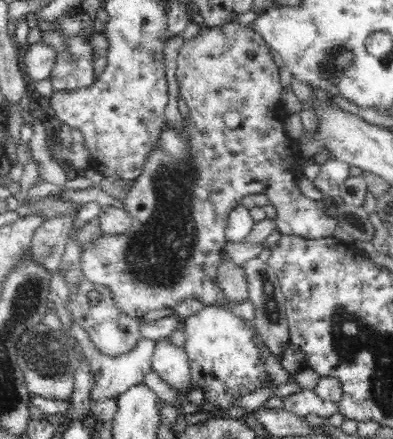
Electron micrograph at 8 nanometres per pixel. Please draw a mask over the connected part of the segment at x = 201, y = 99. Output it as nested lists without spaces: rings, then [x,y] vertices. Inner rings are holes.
[[[236,21],[226,22],[222,26],[208,26],[201,29],[200,32],[191,39],[186,39],[183,46],[179,49],[177,56],[177,70],[175,72],[176,81],[179,86],[182,98],[185,99],[186,106],[188,106],[188,118],[186,120],[182,118],[182,123],[188,131],[188,141],[171,126],[170,123],[164,123],[162,130],[160,130],[160,141],[158,146],[154,146],[154,150],[150,153],[150,156],[146,158],[144,162],[144,168],[142,168],[142,174],[138,176],[133,182],[131,190],[128,192],[126,199],[123,201],[125,212],[132,217],[132,226],[128,228],[128,232],[124,234],[105,234],[98,236],[96,242],[88,248],[82,250],[79,266],[83,271],[84,277],[94,285],[107,286],[112,291],[112,300],[116,303],[116,307],[122,310],[122,312],[134,317],[140,318],[144,316],[150,310],[162,310],[162,308],[175,309],[180,302],[188,300],[188,298],[196,298],[201,300],[205,306],[216,305],[218,300],[227,300],[222,287],[220,287],[219,279],[217,278],[217,266],[219,265],[221,258],[221,250],[224,243],[227,241],[225,238],[226,227],[228,224],[228,217],[230,212],[240,204],[241,199],[245,196],[252,194],[264,194],[268,197],[268,200],[274,207],[276,207],[277,217],[275,223],[277,230],[283,234],[294,235],[304,237],[306,239],[323,239],[328,237],[334,237],[334,229],[336,228],[337,220],[334,218],[334,214],[331,213],[331,208],[325,201],[311,200],[304,196],[300,191],[300,188],[296,186],[294,176],[296,173],[296,162],[298,160],[298,149],[294,141],[287,134],[284,120],[284,113],[280,102],[280,95],[282,92],[282,82],[280,81],[279,67],[274,63],[272,55],[270,55],[271,48],[266,44],[264,39],[260,38],[260,35],[248,27],[248,25],[242,25]],[[251,50],[254,53],[252,58],[249,58],[247,52]],[[230,110],[236,110],[242,117],[240,126],[235,130],[228,128],[224,122],[224,114]]]

